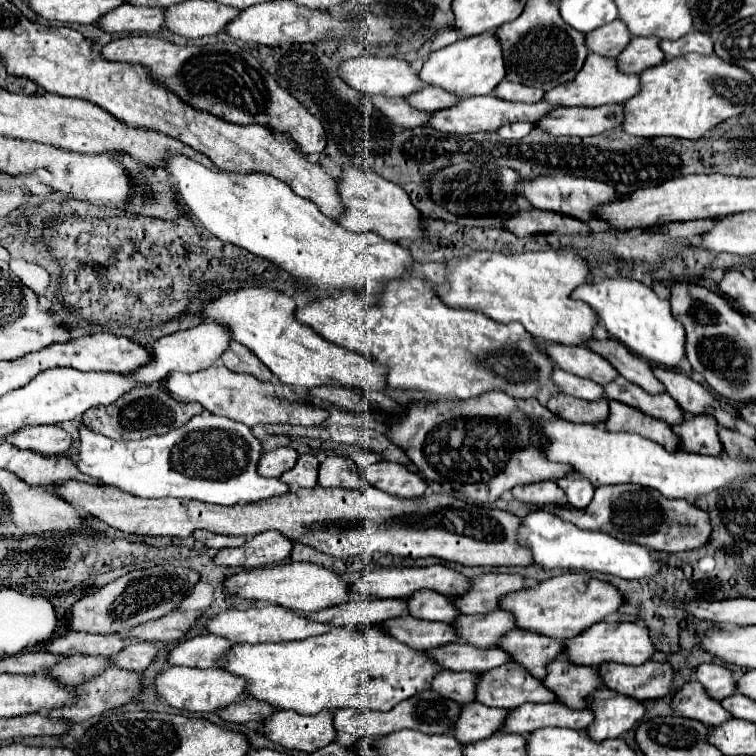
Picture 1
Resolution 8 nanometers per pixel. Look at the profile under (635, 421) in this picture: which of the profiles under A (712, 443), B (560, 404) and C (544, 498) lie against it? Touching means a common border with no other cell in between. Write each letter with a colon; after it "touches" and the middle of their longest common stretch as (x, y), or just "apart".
A: touches (677, 436)
B: touches (608, 412)
C: apart

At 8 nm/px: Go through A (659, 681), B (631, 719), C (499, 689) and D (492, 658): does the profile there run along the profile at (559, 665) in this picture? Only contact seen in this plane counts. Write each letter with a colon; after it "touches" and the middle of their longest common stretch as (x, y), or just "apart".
A: touches (600, 675)
B: touches (592, 695)
C: touches (548, 689)
D: apart

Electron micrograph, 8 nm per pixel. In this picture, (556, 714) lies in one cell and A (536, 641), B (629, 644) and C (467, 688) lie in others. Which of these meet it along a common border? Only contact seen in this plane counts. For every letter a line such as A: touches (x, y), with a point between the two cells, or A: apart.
A: apart
B: apart
C: apart

